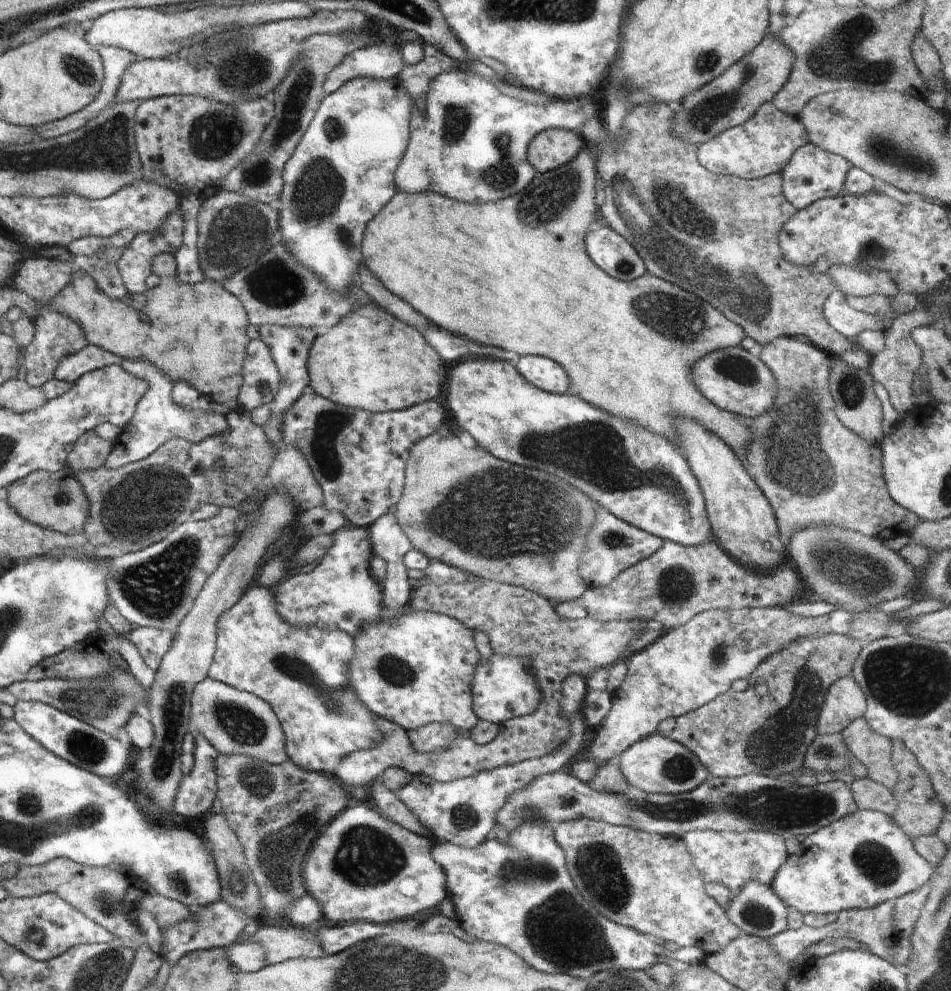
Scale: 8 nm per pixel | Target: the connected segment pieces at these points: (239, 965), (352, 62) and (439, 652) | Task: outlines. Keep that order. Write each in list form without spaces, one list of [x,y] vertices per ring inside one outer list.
[[[259,942],[230,945],[226,956],[233,968],[244,973],[255,973],[267,964],[267,948]]]
[[[383,39],[355,50],[332,72],[323,84],[323,96],[338,90],[347,80],[356,77],[393,79],[405,67],[401,47],[394,41]]]
[[[412,608],[404,609],[403,616],[400,615],[394,621],[382,621],[378,622],[373,627],[368,627],[361,635],[354,637],[355,642],[355,655],[353,661],[349,665],[348,680],[357,697],[368,706],[374,714],[377,714],[380,718],[389,720],[398,726],[401,726],[406,731],[413,731],[414,729],[429,725],[430,723],[447,723],[453,726],[458,731],[470,732],[476,724],[478,724],[479,718],[472,708],[473,701],[473,674],[476,670],[477,664],[482,660],[479,655],[473,640],[473,632],[464,626],[456,619],[449,616],[433,613],[432,611],[414,611]]]

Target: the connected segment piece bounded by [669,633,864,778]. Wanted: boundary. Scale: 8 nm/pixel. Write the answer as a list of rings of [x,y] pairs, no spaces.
[[[820,633],[819,635],[811,637],[799,638],[798,640],[791,642],[787,647],[781,648],[764,658],[764,660],[762,660],[762,662],[760,662],[760,664],[748,675],[747,680],[749,684],[746,690],[728,690],[725,693],[719,694],[714,700],[707,702],[704,706],[693,711],[688,711],[686,714],[675,718],[676,724],[674,730],[670,732],[669,738],[679,742],[682,746],[685,746],[690,750],[690,752],[693,752],[703,766],[708,769],[708,772],[712,777],[736,778],[741,777],[744,774],[756,773],[774,778],[783,775],[784,773],[791,773],[793,770],[803,771],[802,761],[805,752],[817,737],[816,721],[820,712],[820,707],[826,698],[826,693],[833,682],[851,674],[855,660],[858,658],[863,645],[864,643],[859,639],[836,633]]]

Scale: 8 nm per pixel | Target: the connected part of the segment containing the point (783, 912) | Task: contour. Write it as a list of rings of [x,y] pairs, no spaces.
[[[749,880],[725,908],[729,920],[744,934],[769,939],[786,931],[787,908],[771,885]]]

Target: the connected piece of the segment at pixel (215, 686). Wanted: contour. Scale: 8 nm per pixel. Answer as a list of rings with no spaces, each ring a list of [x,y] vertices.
[[[208,676],[190,695],[188,730],[208,740],[220,755],[248,755],[273,765],[288,759],[284,731],[268,702]]]

